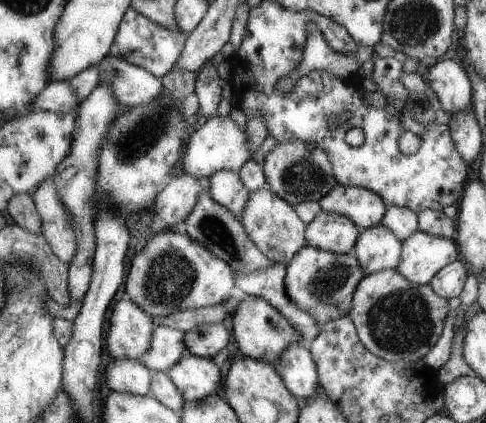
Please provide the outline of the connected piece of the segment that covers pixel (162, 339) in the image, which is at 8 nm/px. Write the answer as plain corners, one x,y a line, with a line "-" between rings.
165,325
155,327
151,333
151,349
143,353
142,365
151,371
166,372
173,367
184,354
187,354
185,346
185,333
173,327

